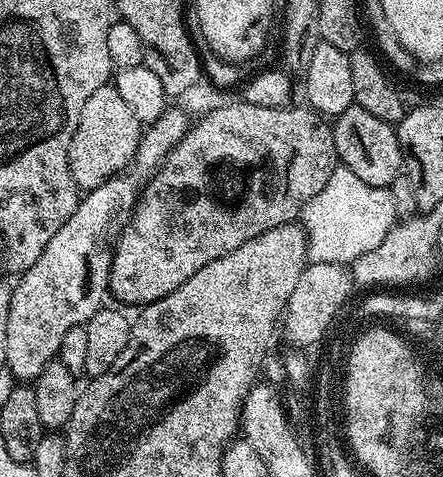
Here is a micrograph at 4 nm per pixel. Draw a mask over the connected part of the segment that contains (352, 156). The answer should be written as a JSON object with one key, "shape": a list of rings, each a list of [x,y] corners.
{"shape":[[[355,105],[344,109],[344,113],[333,120],[332,130],[337,162],[352,169],[352,173],[356,173],[360,181],[373,187],[389,188],[390,183],[403,174],[404,156],[395,124],[380,121],[380,117],[368,113],[368,109]]]}

